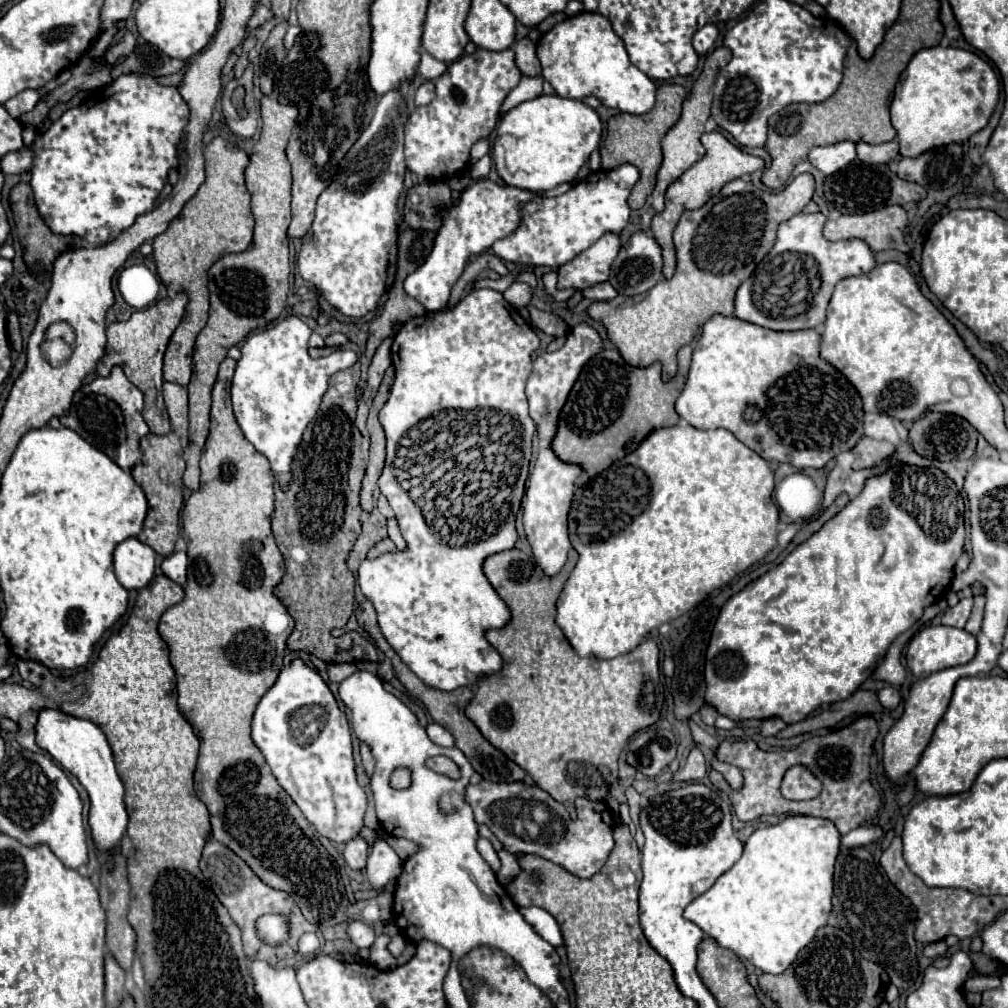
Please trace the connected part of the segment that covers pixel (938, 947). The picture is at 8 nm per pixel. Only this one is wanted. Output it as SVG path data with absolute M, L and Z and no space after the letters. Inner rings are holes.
M945 941L929 943L929 945L925 945L925 947L923 947L923 955L925 955L925 957L931 957L931 959L935 959L935 957L943 955L945 951L947 951L947 943L945 943Z

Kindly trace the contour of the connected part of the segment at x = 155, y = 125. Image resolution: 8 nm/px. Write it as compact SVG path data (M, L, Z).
M127 73L121 75L113 81L113 95L105 97L105 99L97 99L97 101L87 101L79 107L67 109L55 123L49 125L47 131L43 131L41 135L35 135L35 141L31 143L31 151L33 151L33 195L35 195L35 203L37 209L41 213L41 217L45 221L57 221L57 223L47 223L47 227L57 233L57 235L77 235L81 239L87 239L93 247L97 245L105 245L111 243L115 237L119 237L127 227L131 227L135 223L135 219L143 213L149 213L155 205L155 199L159 197L159 193L163 191L165 183L167 183L167 175L171 169L179 167L179 145L181 145L181 135L187 127L189 121L189 107L187 103L181 99L177 87L165 87L159 85L155 77L151 75L141 75L141 73Z

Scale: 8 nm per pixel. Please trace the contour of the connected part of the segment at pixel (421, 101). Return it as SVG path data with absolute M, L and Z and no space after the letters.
M425 81L417 93L415 93L415 105L427 105L435 97L435 85L433 81Z

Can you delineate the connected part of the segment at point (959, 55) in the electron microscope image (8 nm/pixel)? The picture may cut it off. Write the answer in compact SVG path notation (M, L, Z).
M953 47L917 51L901 73L891 101L891 123L897 131L901 155L917 157L933 147L967 141L987 125L997 99L997 75L979 55Z

